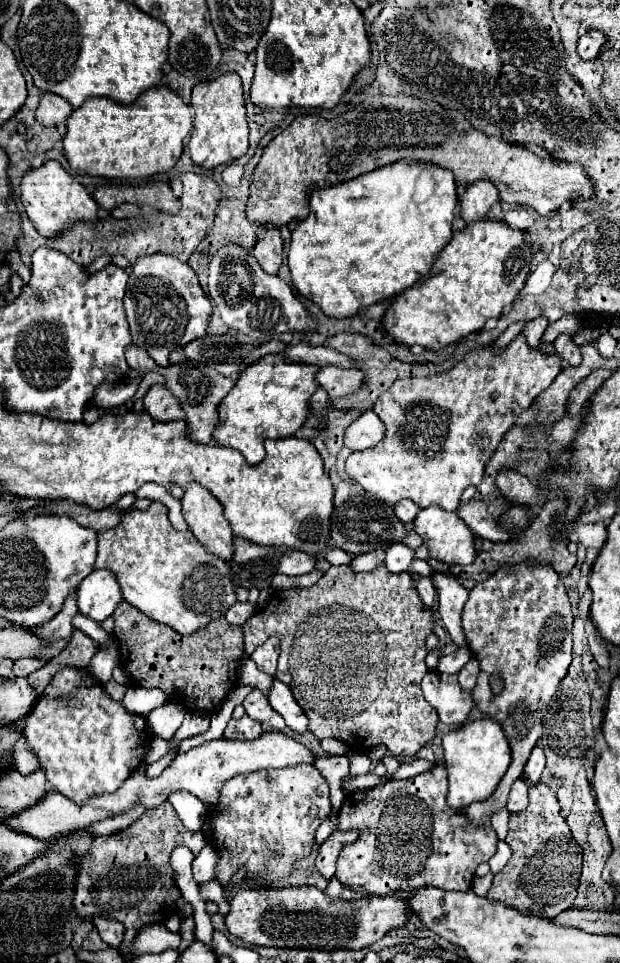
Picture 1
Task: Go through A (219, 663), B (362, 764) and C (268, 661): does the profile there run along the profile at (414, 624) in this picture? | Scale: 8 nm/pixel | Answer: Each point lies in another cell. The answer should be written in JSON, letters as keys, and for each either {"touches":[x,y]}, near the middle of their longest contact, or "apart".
{"A":{"touches":[243,637]},"B":{"touches":[357,752]},"C":{"touches":[279,650]}}

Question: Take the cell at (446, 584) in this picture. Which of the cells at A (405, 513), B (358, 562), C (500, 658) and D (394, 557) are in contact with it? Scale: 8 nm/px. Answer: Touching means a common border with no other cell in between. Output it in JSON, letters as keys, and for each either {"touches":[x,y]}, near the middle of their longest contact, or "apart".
{"A":"apart","B":"apart","C":{"touches":[461,620]},"D":"apart"}

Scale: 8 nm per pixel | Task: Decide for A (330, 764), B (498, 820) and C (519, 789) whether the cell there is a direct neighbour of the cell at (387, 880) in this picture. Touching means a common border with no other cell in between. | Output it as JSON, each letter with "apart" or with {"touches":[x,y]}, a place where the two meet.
{"A":{"touches":[342,802]},"B":{"touches":[494,831]},"C":"apart"}

